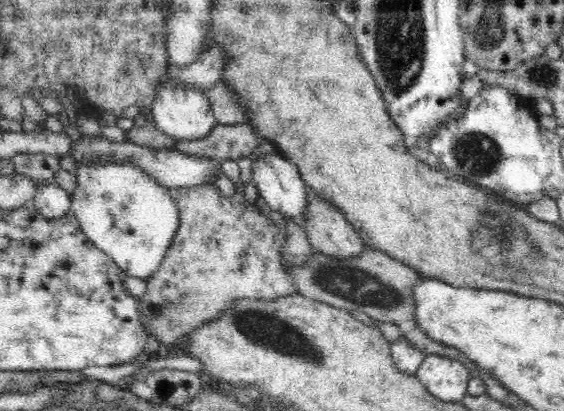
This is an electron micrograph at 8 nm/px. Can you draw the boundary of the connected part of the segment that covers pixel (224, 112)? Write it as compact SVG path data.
M216 83L211 89L205 90L206 98L211 104L216 124L238 125L247 123L245 108L235 99L235 95L223 85Z

